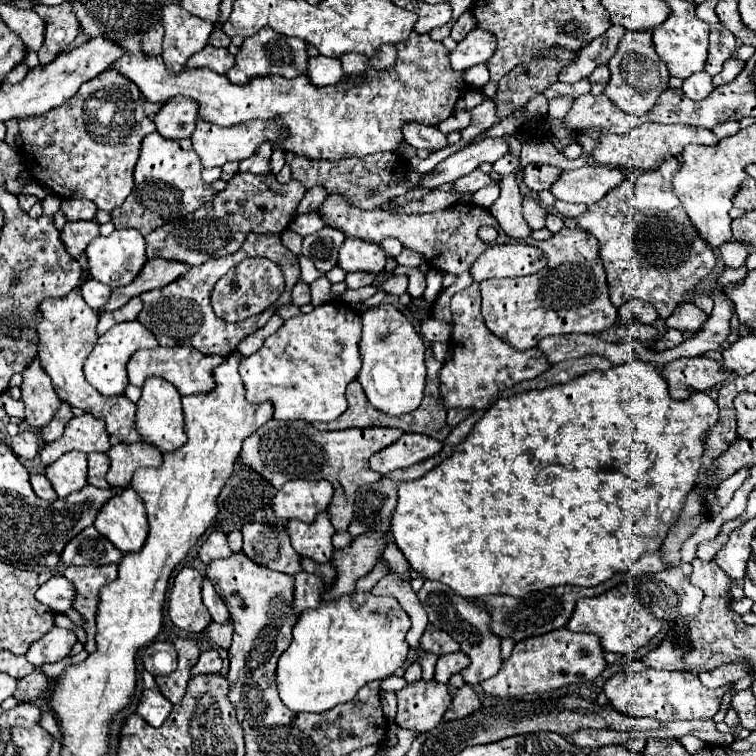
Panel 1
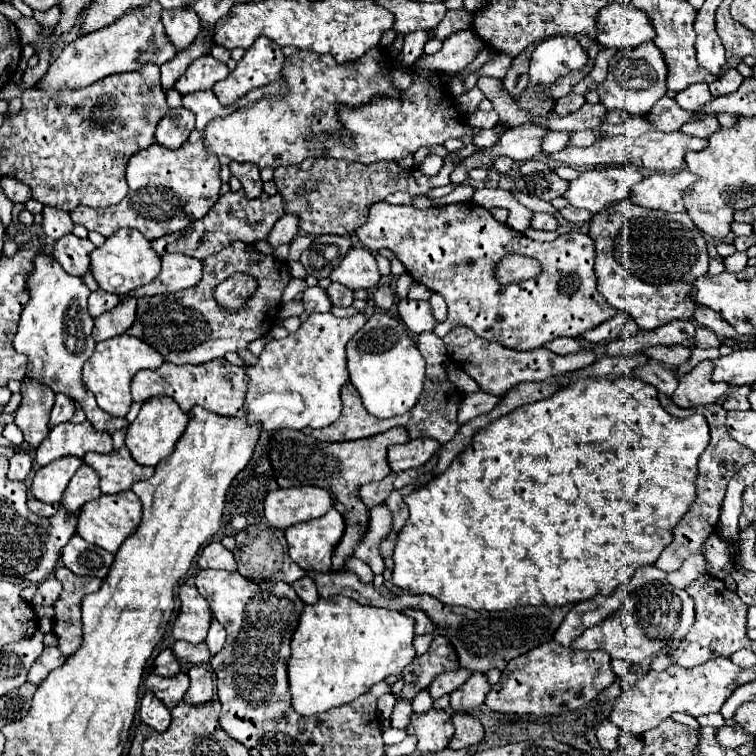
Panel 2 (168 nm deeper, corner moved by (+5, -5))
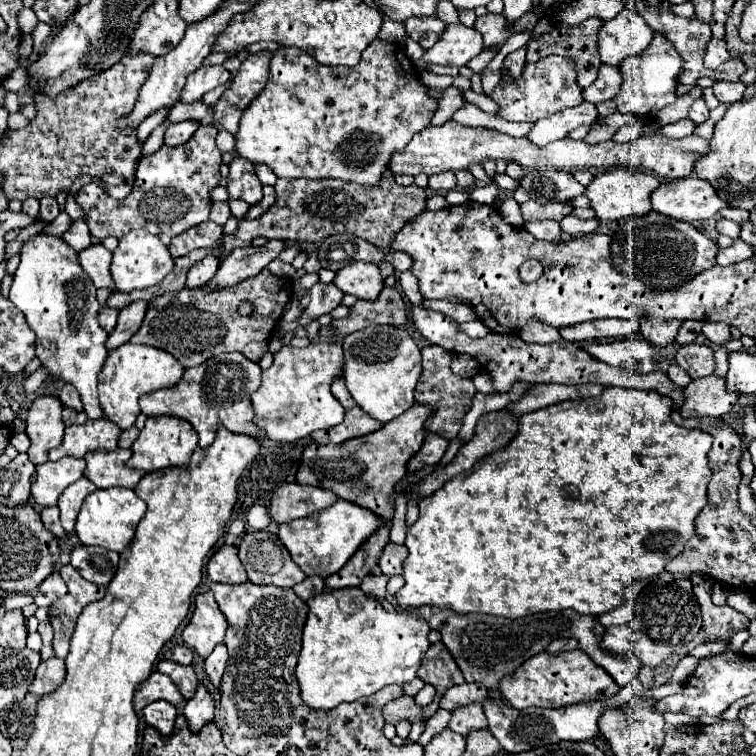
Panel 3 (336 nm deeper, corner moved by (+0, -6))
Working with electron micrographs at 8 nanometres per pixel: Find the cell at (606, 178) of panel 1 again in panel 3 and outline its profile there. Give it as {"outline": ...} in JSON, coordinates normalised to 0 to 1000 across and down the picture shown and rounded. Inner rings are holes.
{"outline":[[[810,224],[796,231],[788,231],[786,239],[775,250],[775,261],[780,263],[788,287],[799,295],[817,292],[823,287],[849,287],[860,279],[860,255],[873,245],[873,239],[862,229],[841,226],[841,224]]]}

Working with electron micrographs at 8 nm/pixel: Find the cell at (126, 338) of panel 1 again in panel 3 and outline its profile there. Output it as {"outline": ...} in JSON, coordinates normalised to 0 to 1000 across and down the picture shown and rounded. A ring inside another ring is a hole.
{"outline":[[[164,454],[143,467],[140,483],[130,499],[132,541],[138,544],[140,554],[153,560],[159,567],[172,567],[185,546],[183,528],[201,517],[230,512],[241,501],[241,496],[243,485],[230,472],[225,472],[225,467],[193,456]]]}

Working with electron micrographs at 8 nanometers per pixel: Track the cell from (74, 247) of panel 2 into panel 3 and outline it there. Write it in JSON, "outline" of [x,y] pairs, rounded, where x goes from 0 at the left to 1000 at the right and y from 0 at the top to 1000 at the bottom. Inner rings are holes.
{"outline":[[[122,324],[114,332],[103,335],[106,340],[106,351],[108,356],[116,361],[116,366],[124,372],[124,377],[140,380],[140,382],[151,382],[151,369],[146,361],[146,345],[148,345],[148,335],[135,327],[135,324]]]}

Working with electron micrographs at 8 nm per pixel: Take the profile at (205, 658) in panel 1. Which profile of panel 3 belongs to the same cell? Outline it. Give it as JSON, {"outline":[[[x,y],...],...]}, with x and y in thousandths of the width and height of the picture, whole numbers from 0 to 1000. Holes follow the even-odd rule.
{"outline":[[[265,903],[262,906],[262,917],[251,927],[246,927],[246,933],[243,933],[243,948],[246,948],[249,964],[254,970],[262,970],[283,948],[283,925],[272,914],[270,903]]]}

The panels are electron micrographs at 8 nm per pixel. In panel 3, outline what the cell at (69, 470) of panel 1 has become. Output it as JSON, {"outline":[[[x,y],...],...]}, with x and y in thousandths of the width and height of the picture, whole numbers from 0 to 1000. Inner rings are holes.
{"outline":[[[85,604],[74,612],[63,610],[56,615],[48,615],[48,631],[42,636],[42,657],[56,671],[74,668],[79,652],[98,636],[103,636],[111,628],[114,612],[111,607]]]}

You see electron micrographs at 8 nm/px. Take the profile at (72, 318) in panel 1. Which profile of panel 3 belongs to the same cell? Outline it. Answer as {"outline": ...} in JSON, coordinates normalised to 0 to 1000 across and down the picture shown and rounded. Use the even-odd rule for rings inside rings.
{"outline":[[[45,311],[26,329],[26,351],[11,393],[48,440],[48,472],[66,488],[71,504],[95,507],[108,525],[116,554],[135,554],[130,536],[130,496],[143,472],[143,440],[130,430],[127,380],[103,348],[103,335],[77,311]]]}

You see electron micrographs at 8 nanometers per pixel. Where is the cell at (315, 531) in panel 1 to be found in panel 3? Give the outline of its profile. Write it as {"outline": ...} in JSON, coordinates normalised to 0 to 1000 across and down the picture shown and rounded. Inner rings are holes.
{"outline":[[[444,660],[442,668],[426,673],[418,684],[399,684],[384,692],[370,692],[368,713],[376,718],[389,745],[405,761],[421,761],[431,766],[450,755],[458,747],[458,742],[503,700],[503,694],[505,687],[489,673],[481,673],[458,660]]]}

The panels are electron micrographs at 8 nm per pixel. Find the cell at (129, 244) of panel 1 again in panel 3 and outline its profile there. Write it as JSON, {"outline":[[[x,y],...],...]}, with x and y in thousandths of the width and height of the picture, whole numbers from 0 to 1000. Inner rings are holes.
{"outline":[[[183,303],[183,306],[172,306],[167,313],[159,316],[159,324],[151,332],[146,356],[148,356],[148,366],[153,372],[156,385],[177,385],[177,382],[201,380],[209,372],[214,372],[222,361],[228,361],[230,343],[222,327],[214,324],[209,313],[204,313],[201,308],[193,308],[190,303]]]}

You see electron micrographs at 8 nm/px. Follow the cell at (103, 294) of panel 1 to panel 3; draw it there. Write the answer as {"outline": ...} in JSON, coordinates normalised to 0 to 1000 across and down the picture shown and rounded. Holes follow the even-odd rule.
{"outline":[[[140,403],[132,406],[130,425],[132,425],[132,430],[135,430],[135,435],[140,440],[148,440],[148,435],[153,433],[153,422],[156,422],[156,411],[153,409],[140,409]]]}

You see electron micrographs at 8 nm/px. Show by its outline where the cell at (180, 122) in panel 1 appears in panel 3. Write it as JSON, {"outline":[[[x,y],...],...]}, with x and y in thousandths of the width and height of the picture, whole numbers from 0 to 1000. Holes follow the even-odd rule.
{"outline":[[[241,160],[241,163],[230,163],[220,171],[217,176],[217,192],[222,194],[238,194],[243,192],[254,179],[257,173],[262,171],[262,160]]]}

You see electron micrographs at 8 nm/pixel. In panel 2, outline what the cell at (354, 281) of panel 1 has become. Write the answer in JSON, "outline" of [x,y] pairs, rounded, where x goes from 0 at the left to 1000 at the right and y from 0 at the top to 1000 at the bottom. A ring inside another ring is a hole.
{"outline":[[[440,373],[433,381],[433,386],[435,386],[435,394],[443,405],[464,405],[467,402],[467,384],[464,381],[456,381],[456,378]]]}

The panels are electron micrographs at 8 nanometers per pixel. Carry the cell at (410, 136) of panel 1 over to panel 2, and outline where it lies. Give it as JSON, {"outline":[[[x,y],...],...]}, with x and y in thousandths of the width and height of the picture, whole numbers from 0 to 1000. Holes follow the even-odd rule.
{"outline":[[[565,204],[562,212],[560,212],[560,217],[557,217],[557,225],[560,225],[562,230],[573,233],[573,230],[581,228],[583,220],[586,220],[586,209],[581,209],[581,206],[575,206],[575,204]]]}

